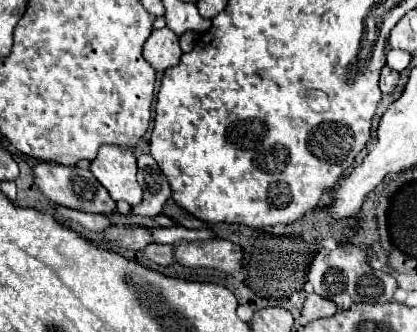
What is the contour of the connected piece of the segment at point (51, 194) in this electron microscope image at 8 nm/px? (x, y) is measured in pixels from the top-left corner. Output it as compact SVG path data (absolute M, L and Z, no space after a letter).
M42 161L34 167L34 183L50 201L58 205L78 209L84 213L102 213L102 215L110 215L116 211L114 199L108 195L108 191L100 185L100 181L92 175L90 169L82 169L78 165L64 167L52 161Z

